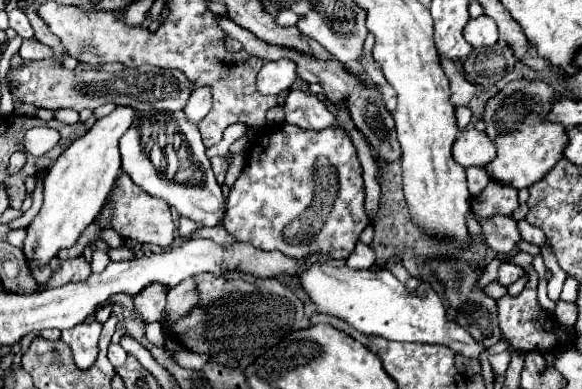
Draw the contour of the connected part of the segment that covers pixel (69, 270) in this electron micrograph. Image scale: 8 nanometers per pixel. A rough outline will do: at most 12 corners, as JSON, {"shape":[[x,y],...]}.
{"shape":[[85,257],[67,259],[37,291],[85,281],[91,265]]}

